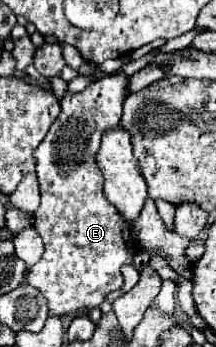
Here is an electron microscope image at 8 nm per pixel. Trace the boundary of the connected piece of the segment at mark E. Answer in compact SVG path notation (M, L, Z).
M104 76L78 94L66 92L60 100L60 116L34 150L42 194L40 208L34 214L34 228L42 236L46 252L42 260L30 268L26 280L42 290L48 300L48 316L86 314L98 308L104 294L124 284L122 266L134 264L136 244L130 238L130 226L104 198L104 178L96 166L102 134L120 122L122 102L128 94L126 84L126 76Z

